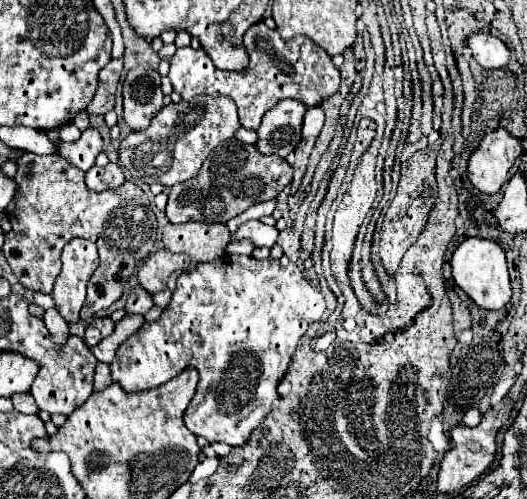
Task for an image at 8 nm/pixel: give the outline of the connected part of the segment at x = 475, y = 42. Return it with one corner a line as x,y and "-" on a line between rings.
472,34
468,38
468,46
482,68
504,68
510,62
510,48
496,36

